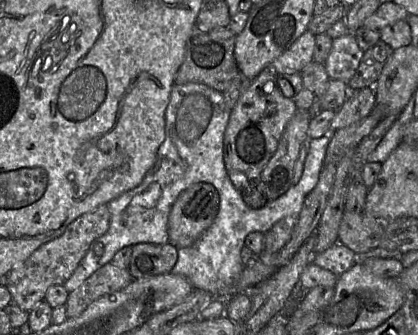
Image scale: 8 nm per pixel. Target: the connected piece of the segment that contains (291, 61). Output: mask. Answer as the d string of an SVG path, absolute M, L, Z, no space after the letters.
M304 32L271 63L271 70L276 75L300 73L313 61L315 40L311 32Z

